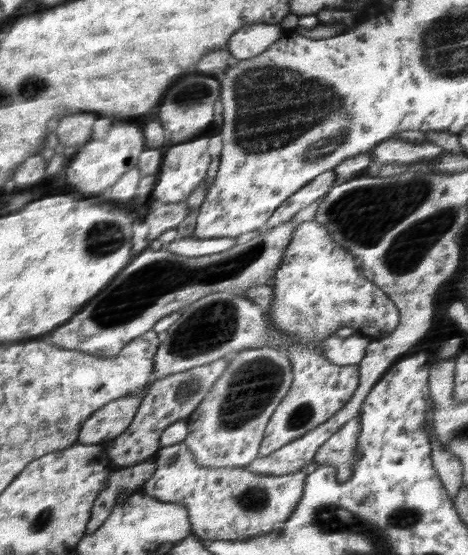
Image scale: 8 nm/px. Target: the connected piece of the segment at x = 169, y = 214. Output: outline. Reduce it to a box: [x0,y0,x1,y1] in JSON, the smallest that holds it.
[144,202,191,246]

